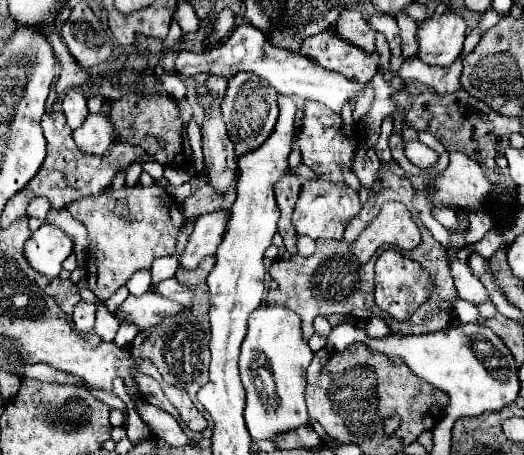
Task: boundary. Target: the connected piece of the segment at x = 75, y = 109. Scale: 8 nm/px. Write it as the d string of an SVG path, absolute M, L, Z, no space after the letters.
M67 90L61 98L61 110L67 118L67 124L75 130L79 128L87 118L87 96L81 90Z

